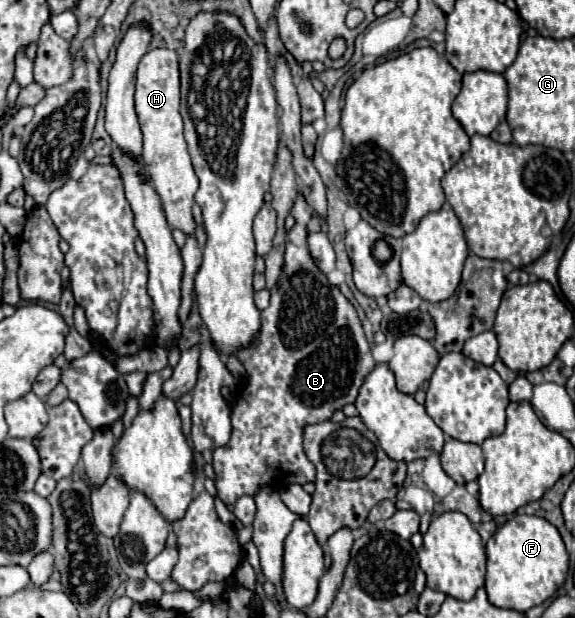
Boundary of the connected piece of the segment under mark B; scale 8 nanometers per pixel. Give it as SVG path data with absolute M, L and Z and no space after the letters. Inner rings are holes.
M299 194L299 200L295 200L295 208L291 210L291 214L297 218L297 224L293 226L293 230L287 232L287 250L285 250L285 264L283 264L283 272L277 280L277 284L271 288L271 304L261 312L261 328L259 332L255 334L255 340L245 346L245 348L239 348L237 350L237 358L239 362L245 366L247 370L247 382L245 386L241 388L239 394L235 394L233 398L233 408L231 408L231 420L233 420L233 434L231 434L231 440L227 446L223 448L215 448L213 450L213 470L215 470L215 486L217 486L217 494L219 498L225 502L225 504L235 504L237 498L241 496L255 496L261 488L269 486L273 490L281 490L281 482L283 484L305 484L305 482L313 482L315 480L315 466L307 460L305 452L303 452L303 428L307 424L317 424L317 422L323 422L323 420L329 420L333 416L335 410L341 410L345 404L351 404L357 396L357 390L359 390L359 384L363 384L363 376L367 376L367 372L371 372L371 368L375 368L375 360L371 356L371 348L369 348L369 342L365 338L365 332L363 332L363 326L361 326L361 320L359 320L359 326L349 318L349 316L357 316L353 304L341 294L341 290L333 284L329 284L329 280L325 278L323 272L319 272L319 268L315 268L315 262L311 260L311 254L307 250L307 222L311 218L311 206L303 200L303 196Z

